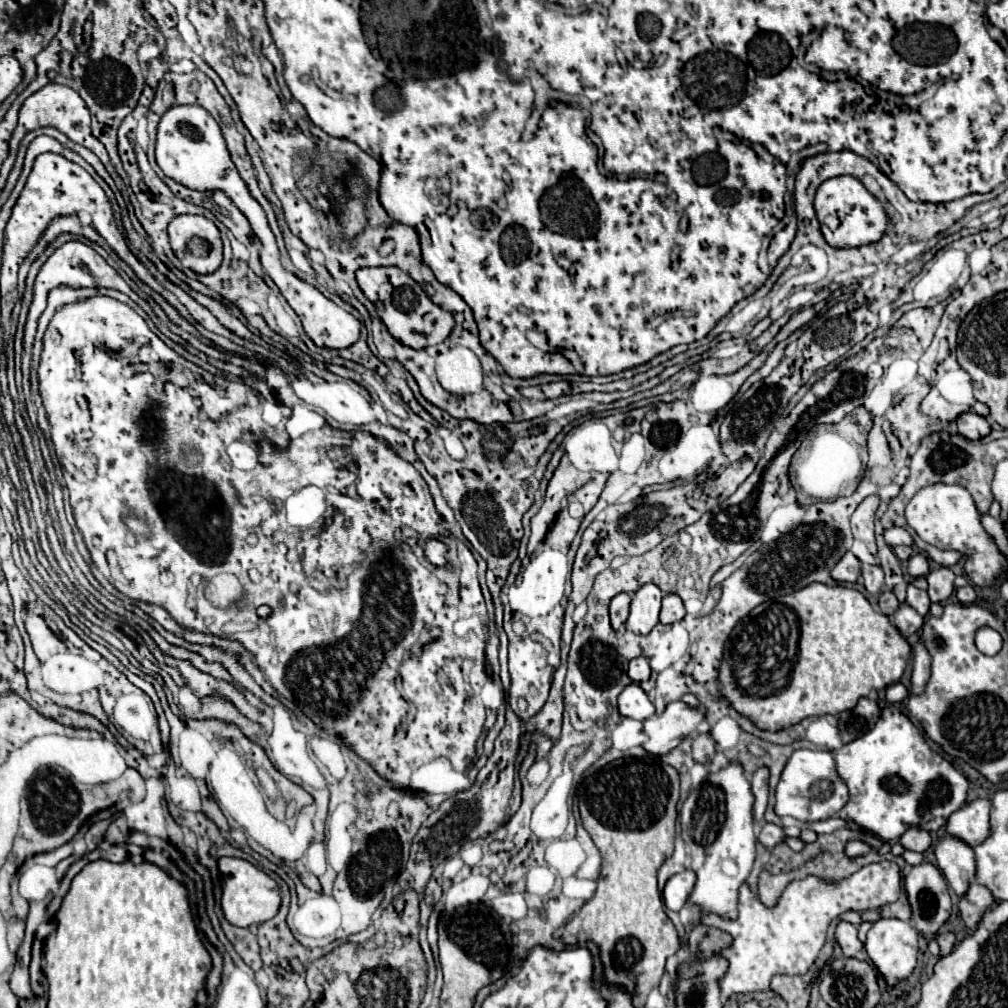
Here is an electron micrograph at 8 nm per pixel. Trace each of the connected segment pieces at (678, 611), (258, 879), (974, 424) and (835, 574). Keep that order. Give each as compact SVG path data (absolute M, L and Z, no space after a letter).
M666 594L662 598L662 612L660 612L660 622L662 624L674 624L686 616L684 602L678 594Z
M220 858L218 868L222 872L222 910L230 924L248 928L252 924L262 924L278 914L280 908L280 888L274 878L264 874L254 864L240 858Z
M968 410L964 414L960 414L956 418L956 424L958 424L958 432L964 436L964 438L970 438L970 440L978 440L982 436L986 436L990 432L990 426L986 422L986 418L978 416L976 412Z
M846 552L832 568L832 578L838 582L856 582L860 578L860 560L852 552Z

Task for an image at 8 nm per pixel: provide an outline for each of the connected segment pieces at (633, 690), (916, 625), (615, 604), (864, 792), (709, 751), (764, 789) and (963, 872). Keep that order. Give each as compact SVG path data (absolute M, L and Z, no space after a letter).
M634 682L628 684L618 696L618 710L622 716L634 718L634 720L648 720L656 712L648 694Z
M902 604L894 614L892 614L892 622L898 626L898 630L902 630L902 634L906 638L912 638L924 624L924 616L920 616L912 606Z
M622 592L618 596L612 598L610 602L610 620L612 620L612 628L620 630L624 626L624 622L628 620L628 612L630 612L630 594Z
M888 704L876 726L836 752L838 776L850 790L848 804L840 810L840 818L858 824L860 828L880 836L882 840L898 840L908 826L920 826L928 832L940 830L942 820L948 820L966 802L968 780L948 760L932 752L926 736L912 720Z
M704 732L704 734L698 734L698 738L694 738L692 742L692 754L694 754L694 760L700 762L700 764L706 764L716 752L716 742L712 738L710 732Z
M766 766L758 768L750 778L752 792L756 796L756 802L754 802L754 818L756 820L764 816L764 810L768 804L768 780L770 780L770 770Z
M946 834L936 842L934 854L944 878L954 888L954 892L962 896L966 892L966 886L970 886L976 870L972 848L960 838Z

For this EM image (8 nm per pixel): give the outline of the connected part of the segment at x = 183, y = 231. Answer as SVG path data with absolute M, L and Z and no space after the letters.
M180 214L168 224L168 236L174 254L186 268L198 274L212 274L222 264L220 230L210 218Z

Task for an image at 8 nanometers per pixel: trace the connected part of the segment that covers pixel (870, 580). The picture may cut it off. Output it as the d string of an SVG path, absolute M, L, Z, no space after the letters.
M864 564L862 566L862 578L864 586L870 594L880 594L884 590L884 572L876 564Z

